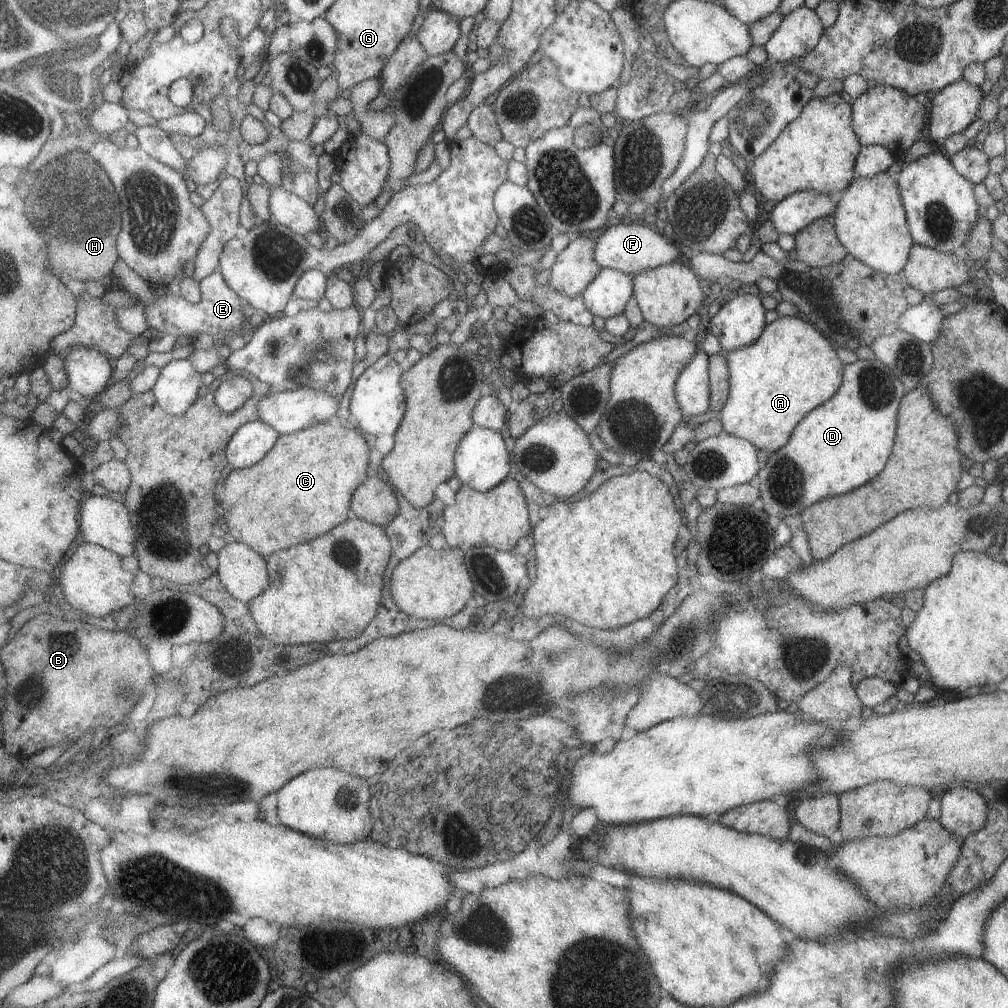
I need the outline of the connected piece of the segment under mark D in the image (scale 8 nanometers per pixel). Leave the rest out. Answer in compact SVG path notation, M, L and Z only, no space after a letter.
M856 360L845 365L837 392L822 405L811 409L791 431L789 440L779 450L768 453L763 467L757 471L758 489L763 510L769 516L786 519L801 515L818 500L845 494L867 484L885 466L896 435L896 418L901 397L907 389L879 360Z

